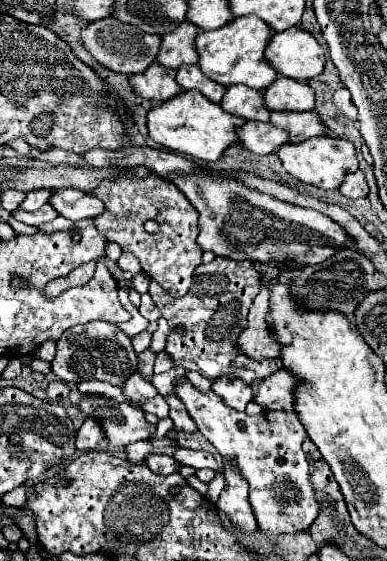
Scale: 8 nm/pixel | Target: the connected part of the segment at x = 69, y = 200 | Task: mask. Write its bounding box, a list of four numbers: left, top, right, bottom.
[48,189,104,221]

